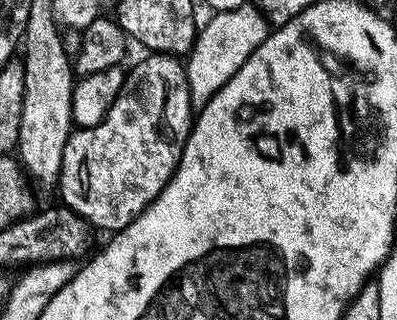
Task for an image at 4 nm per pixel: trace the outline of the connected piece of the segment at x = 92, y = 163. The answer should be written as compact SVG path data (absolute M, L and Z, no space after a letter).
M150 52L145 56L143 62L128 70L122 91L105 116L94 126L75 129L64 144L62 171L58 173L56 183L56 190L62 193L61 205L87 218L99 231L122 230L158 199L158 194L170 183L170 177L182 159L182 149L186 147L196 117L190 104L185 65L172 54Z

